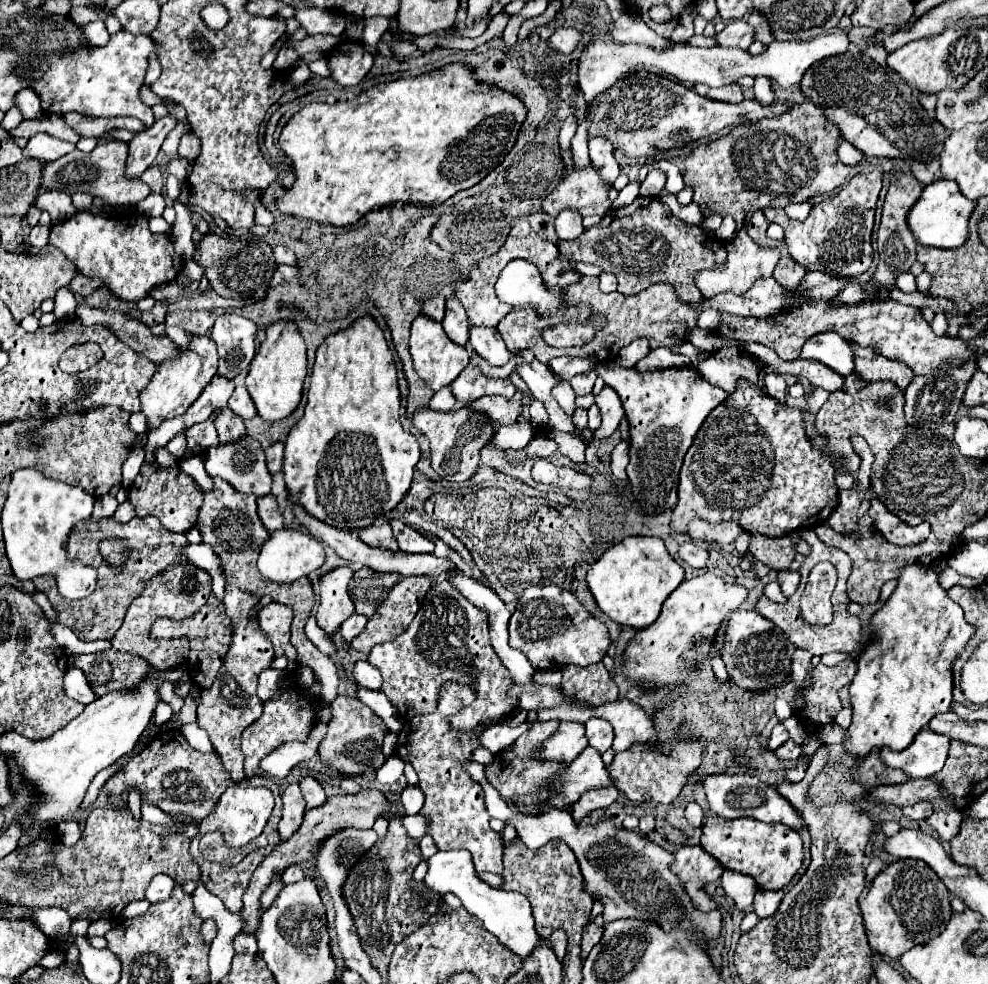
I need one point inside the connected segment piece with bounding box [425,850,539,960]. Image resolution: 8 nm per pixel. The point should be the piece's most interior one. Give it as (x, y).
(507, 915)

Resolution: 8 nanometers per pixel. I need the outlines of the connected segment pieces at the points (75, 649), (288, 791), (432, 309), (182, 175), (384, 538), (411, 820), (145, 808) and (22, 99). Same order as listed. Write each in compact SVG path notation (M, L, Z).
M49 620L48 622L51 634L53 634L55 640L67 656L74 654L92 654L111 648L111 642L108 640L85 642L77 638L75 632L69 627L52 623Z
M289 784L281 794L281 798L283 798L283 818L279 822L279 834L283 840L287 840L297 832L297 828L303 822L305 798L301 794L299 784Z
M433 296L431 300L425 302L423 312L425 312L429 318L435 318L437 322L441 322L443 316L445 316L445 298L443 298L443 296Z
M179 157L177 159L171 160L168 163L166 170L168 174L172 174L176 176L180 181L184 182L187 181L186 179L189 177L191 168L188 160L183 157Z
M385 522L383 526L371 526L359 532L359 538L365 540L369 546L385 548L385 550L397 550L397 540L391 534L391 526Z
M417 814L417 816L405 816L403 822L405 822L407 834L411 838L419 840L419 838L423 838L423 836L429 834L429 820L425 816L421 816L421 814Z
M141 798L141 818L143 818L143 820L149 820L149 822L163 822L163 824L169 824L169 816L163 814L157 806L149 804L145 798Z
M21 90L21 94L17 94L17 108L23 112L25 118L43 116L41 104L37 102L37 96L33 94L33 90Z

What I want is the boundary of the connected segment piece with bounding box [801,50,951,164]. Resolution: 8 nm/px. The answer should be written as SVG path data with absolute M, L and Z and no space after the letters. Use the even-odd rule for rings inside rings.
M845 52L833 58L823 58L821 62L813 64L807 72L805 78L801 80L801 90L805 98L809 98L813 104L821 104L825 110L825 116L829 122L835 122L843 134L845 140L849 140L853 146L857 146L865 156L875 156L875 158L909 158L917 162L933 162L939 160L943 152L943 142L949 138L951 130L947 130L935 114L929 114L923 110L919 104L917 94L907 86L907 82L895 74L889 66L883 66L875 62L869 54L861 52Z

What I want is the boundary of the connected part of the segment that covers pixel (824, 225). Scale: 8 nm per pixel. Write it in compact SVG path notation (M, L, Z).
M873 166L869 172L863 172L849 180L849 184L837 194L813 206L807 220L791 220L781 208L763 208L767 220L777 222L785 228L785 242L789 254L805 270L821 270L837 274L839 278L855 278L869 270L873 262L871 232L875 218L875 204L881 192L881 170Z

